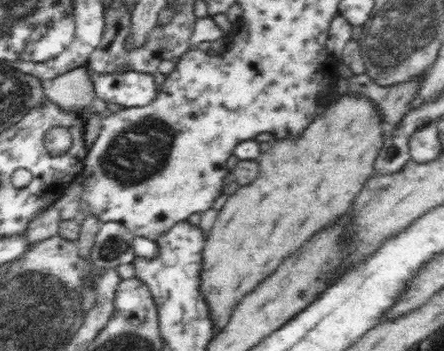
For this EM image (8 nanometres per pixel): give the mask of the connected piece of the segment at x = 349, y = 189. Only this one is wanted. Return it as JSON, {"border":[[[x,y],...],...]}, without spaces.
{"border":[[[345,93],[343,98],[337,98],[326,108],[318,110],[299,136],[277,139],[267,151],[261,152],[257,159],[259,174],[255,182],[248,184],[249,190],[231,195],[223,210],[219,211],[219,218],[207,232],[201,270],[201,292],[211,306],[210,320],[214,322],[215,329],[220,330],[229,322],[233,308],[241,298],[267,280],[287,256],[299,250],[313,234],[329,226],[335,218],[343,216],[349,210],[349,202],[357,196],[357,190],[361,190],[373,175],[373,162],[384,145],[384,132],[389,125],[375,108],[376,98],[363,98],[364,94],[361,94],[351,100],[351,96],[351,93]]]}

